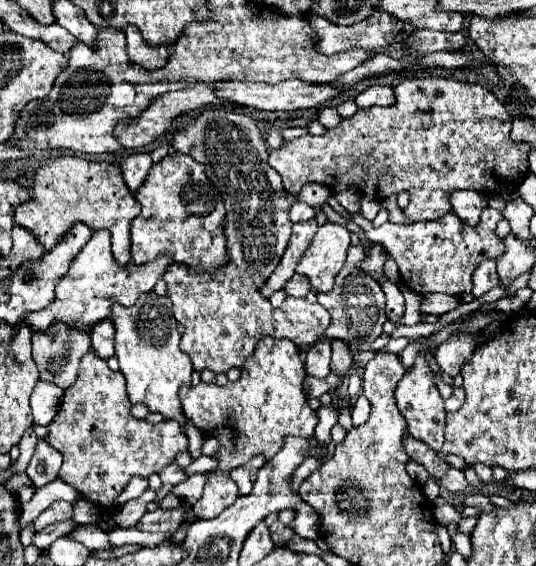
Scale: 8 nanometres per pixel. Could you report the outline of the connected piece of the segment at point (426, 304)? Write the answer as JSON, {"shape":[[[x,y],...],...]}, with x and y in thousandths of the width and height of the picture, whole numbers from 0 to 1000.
{"shape":[[[802,518],[789,523],[784,542],[785,555],[804,555],[823,558],[858,539],[858,532],[849,523],[825,518]]]}

